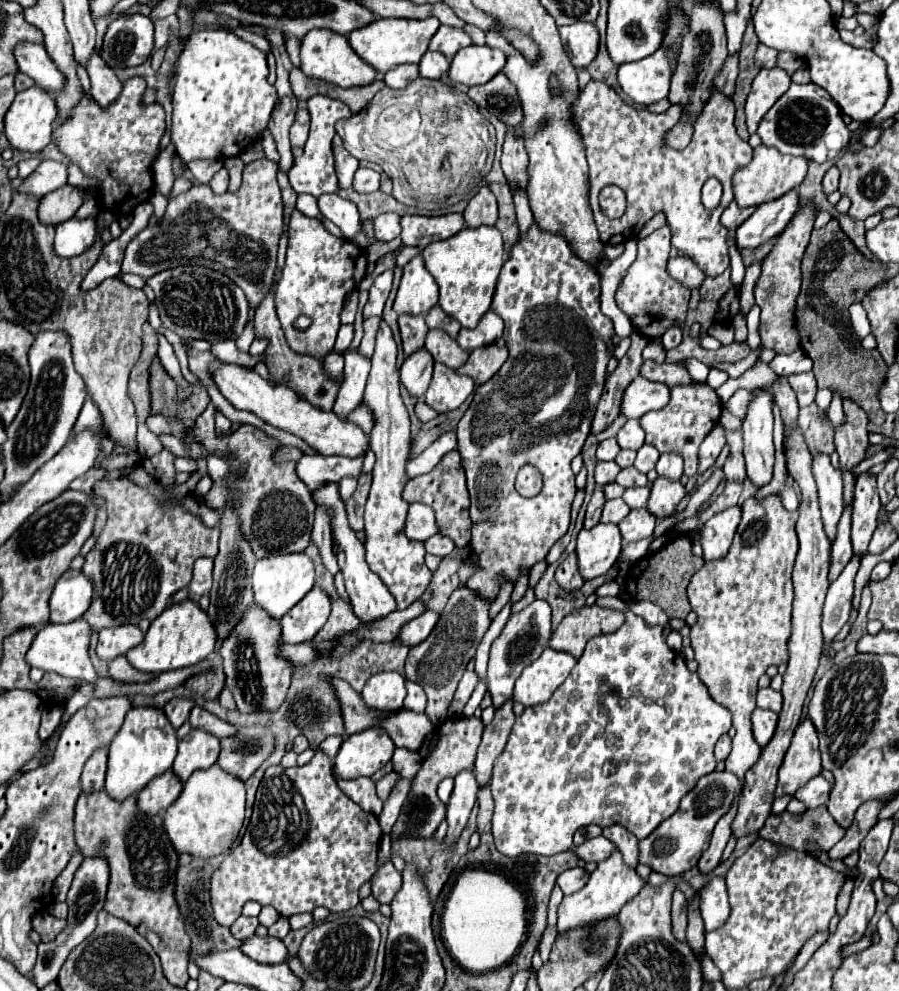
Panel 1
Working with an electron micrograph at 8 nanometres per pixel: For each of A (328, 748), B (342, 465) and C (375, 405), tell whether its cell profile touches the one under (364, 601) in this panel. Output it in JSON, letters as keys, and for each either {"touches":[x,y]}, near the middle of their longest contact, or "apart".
{"A":"apart","B":{"touches":[324,485]},"C":{"touches":[379,577]}}

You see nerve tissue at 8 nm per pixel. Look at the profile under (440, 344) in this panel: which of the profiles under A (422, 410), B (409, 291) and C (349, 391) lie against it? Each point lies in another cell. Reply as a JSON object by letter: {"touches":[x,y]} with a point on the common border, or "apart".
{"A":"apart","B":"apart","C":"apart"}

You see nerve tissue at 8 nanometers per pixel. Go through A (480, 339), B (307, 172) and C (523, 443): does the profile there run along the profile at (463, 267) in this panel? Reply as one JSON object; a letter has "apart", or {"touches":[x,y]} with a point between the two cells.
{"A":{"touches":[477,322]},"B":"apart","C":{"touches":[497,282]}}

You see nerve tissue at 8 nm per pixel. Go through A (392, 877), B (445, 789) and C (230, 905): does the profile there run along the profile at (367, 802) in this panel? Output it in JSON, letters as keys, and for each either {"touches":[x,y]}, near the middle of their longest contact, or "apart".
{"A":"apart","B":"apart","C":{"touches":[353,800]}}

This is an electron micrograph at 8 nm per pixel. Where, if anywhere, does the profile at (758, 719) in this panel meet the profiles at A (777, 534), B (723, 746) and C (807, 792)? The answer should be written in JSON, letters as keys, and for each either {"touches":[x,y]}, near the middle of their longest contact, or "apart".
{"A":{"touches":[751,729]},"B":"apart","C":"apart"}

